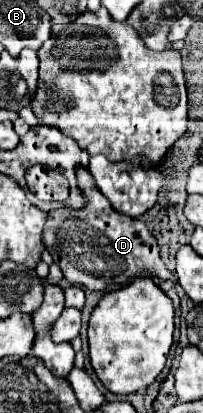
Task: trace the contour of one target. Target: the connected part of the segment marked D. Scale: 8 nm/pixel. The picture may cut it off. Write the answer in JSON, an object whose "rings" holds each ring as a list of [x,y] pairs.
{"rings":[[[76,167],[78,187],[82,197],[86,199],[84,207],[58,207],[48,213],[48,221],[44,225],[44,245],[52,253],[54,263],[60,265],[64,277],[70,285],[82,285],[92,291],[104,291],[110,287],[122,287],[132,277],[160,277],[168,279],[176,285],[176,275],[166,269],[160,259],[158,243],[146,229],[142,219],[134,219],[122,215],[108,205],[108,199],[96,189],[92,175],[86,167]]]}

